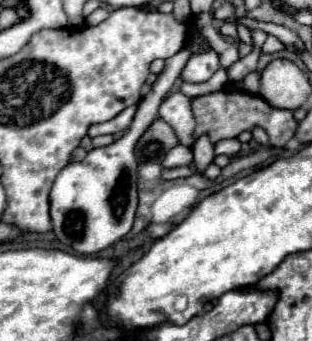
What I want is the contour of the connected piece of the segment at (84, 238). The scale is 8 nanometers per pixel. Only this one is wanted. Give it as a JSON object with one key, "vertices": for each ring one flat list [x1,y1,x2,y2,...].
{"vertices":[[198,36,188,46,184,46,176,56,168,58,164,70,158,74,150,92,140,100,138,112,128,132,114,144,104,148,94,148,86,154,84,160,70,162,64,170,60,170,60,174,56,176,50,188,48,200,50,200,52,230,64,246,70,246,78,254,98,254,100,250,104,250,106,246,114,244,116,240,120,240,130,232,138,204,138,196,136,196,138,162,134,156,134,146,138,138,146,132,146,128,156,120,162,100,166,98,168,90,180,76,188,58,194,52,206,52,208,48,210,48,208,40,204,36]]}

